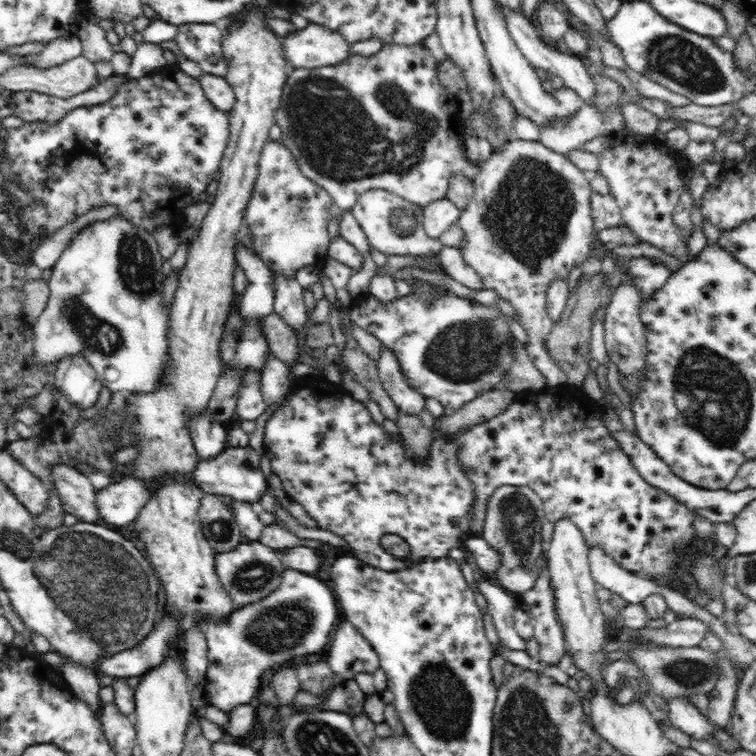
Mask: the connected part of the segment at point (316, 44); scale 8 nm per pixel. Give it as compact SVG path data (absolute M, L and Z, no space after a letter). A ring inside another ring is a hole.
M308 22L306 28L294 30L284 37L282 49L284 59L294 69L311 69L341 63L349 56L350 45L342 33Z

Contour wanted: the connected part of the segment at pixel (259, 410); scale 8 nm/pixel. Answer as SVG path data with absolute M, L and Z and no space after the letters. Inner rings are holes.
M248 369L241 376L241 386L237 398L235 418L238 420L256 420L266 409L262 399L261 372L258 369Z

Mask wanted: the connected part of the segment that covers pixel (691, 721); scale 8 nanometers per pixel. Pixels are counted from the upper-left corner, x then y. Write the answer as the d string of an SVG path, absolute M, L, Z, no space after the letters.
M681 697L668 701L669 719L674 727L690 735L690 738L713 738L718 740L719 745L725 751L738 748L735 739L723 727L711 722L704 717L694 705L690 704L688 698Z

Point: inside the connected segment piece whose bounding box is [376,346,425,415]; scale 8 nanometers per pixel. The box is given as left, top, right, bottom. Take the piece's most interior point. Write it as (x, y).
(408, 400)

